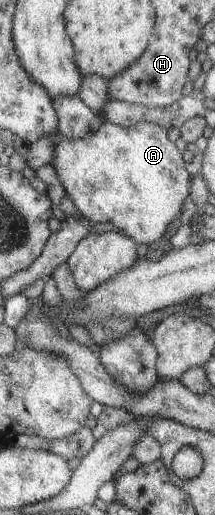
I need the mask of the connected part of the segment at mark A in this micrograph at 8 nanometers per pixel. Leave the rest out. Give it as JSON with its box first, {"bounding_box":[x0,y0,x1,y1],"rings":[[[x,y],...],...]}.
{"bounding_box":[52,121,191,245],"rings":[[[103,121],[98,131],[84,135],[82,139],[61,137],[53,151],[52,165],[67,195],[83,217],[93,223],[112,223],[139,245],[165,240],[164,235],[172,219],[180,216],[184,199],[191,192],[191,175],[186,170],[182,153],[168,138],[168,130],[148,121],[128,128]]]}

